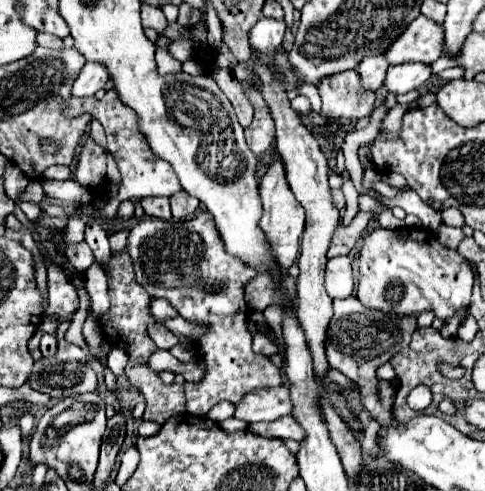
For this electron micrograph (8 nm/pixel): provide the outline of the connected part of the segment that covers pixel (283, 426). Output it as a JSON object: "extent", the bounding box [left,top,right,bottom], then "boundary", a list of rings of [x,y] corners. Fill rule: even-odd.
{"extent":[248,416,306,440],"boundary":[[[282,416],[274,422],[254,422],[254,424],[248,424],[248,430],[252,434],[260,434],[260,436],[266,436],[266,438],[292,438],[292,440],[302,440],[306,434],[304,430],[300,428],[300,424],[296,420],[292,420],[292,416]]]}

